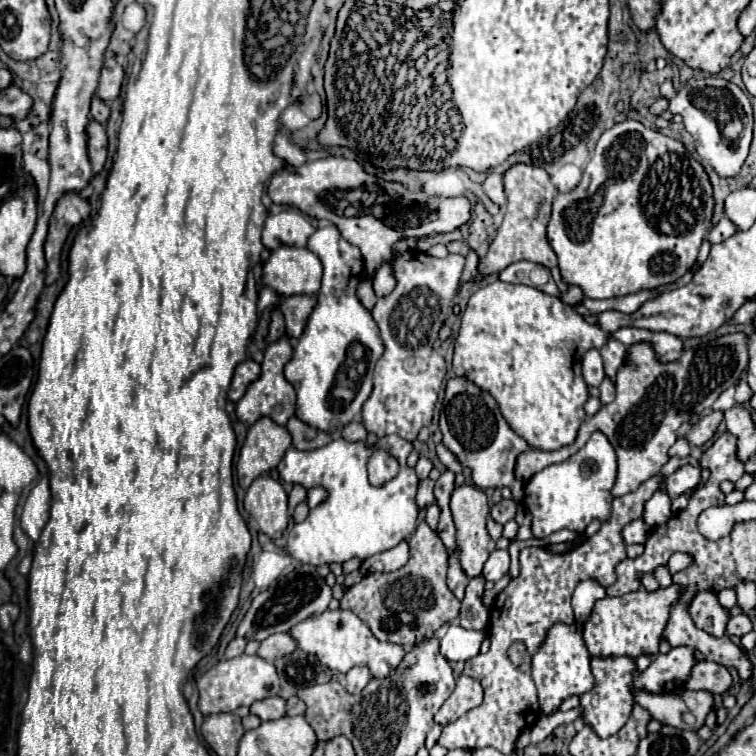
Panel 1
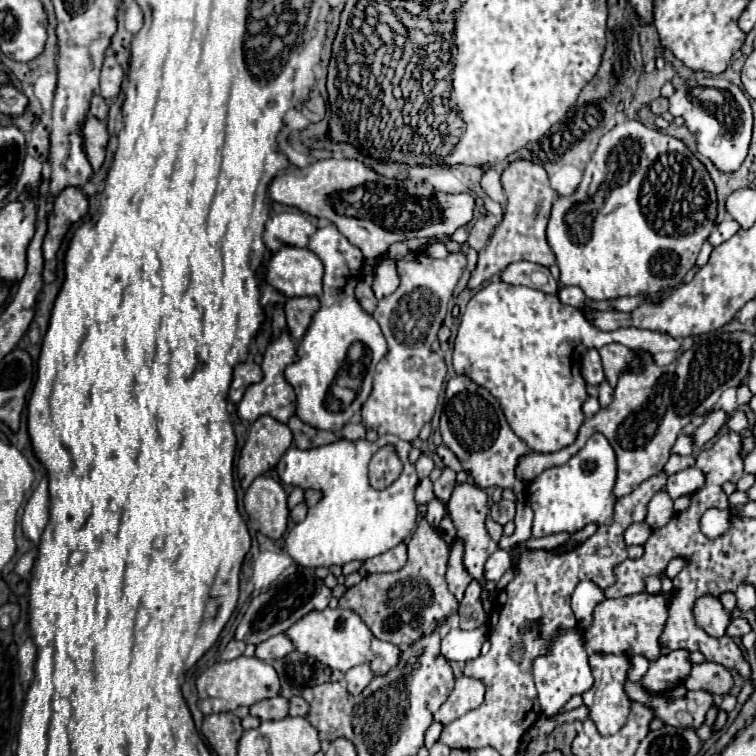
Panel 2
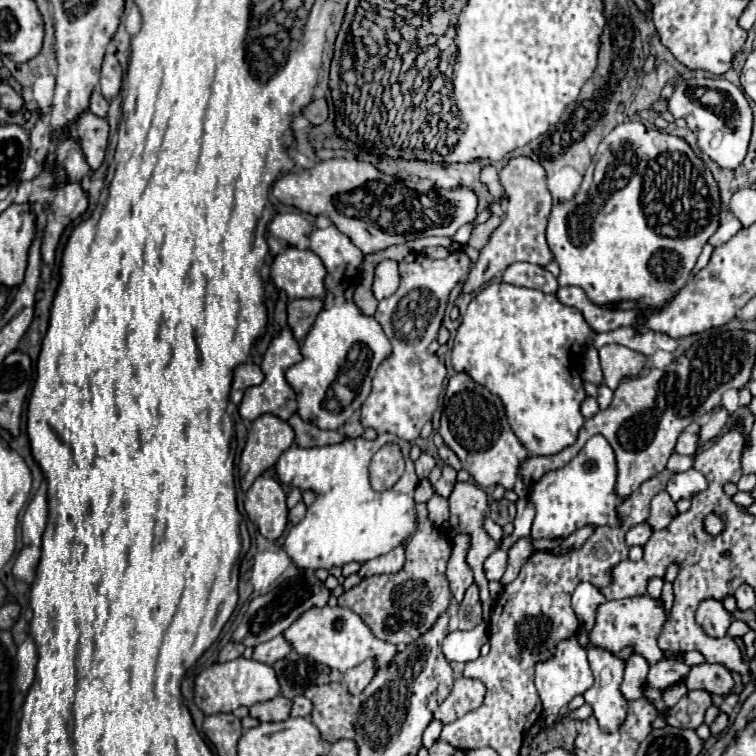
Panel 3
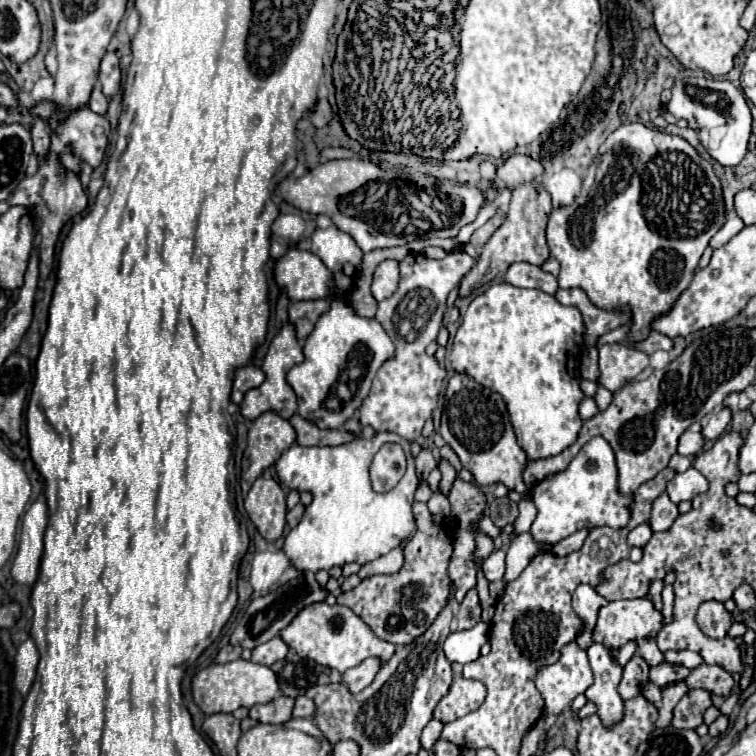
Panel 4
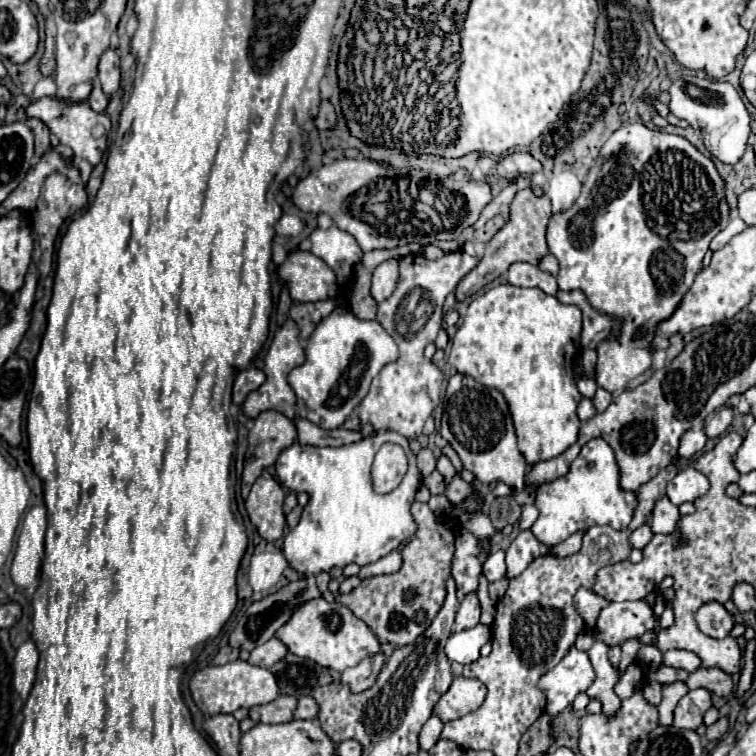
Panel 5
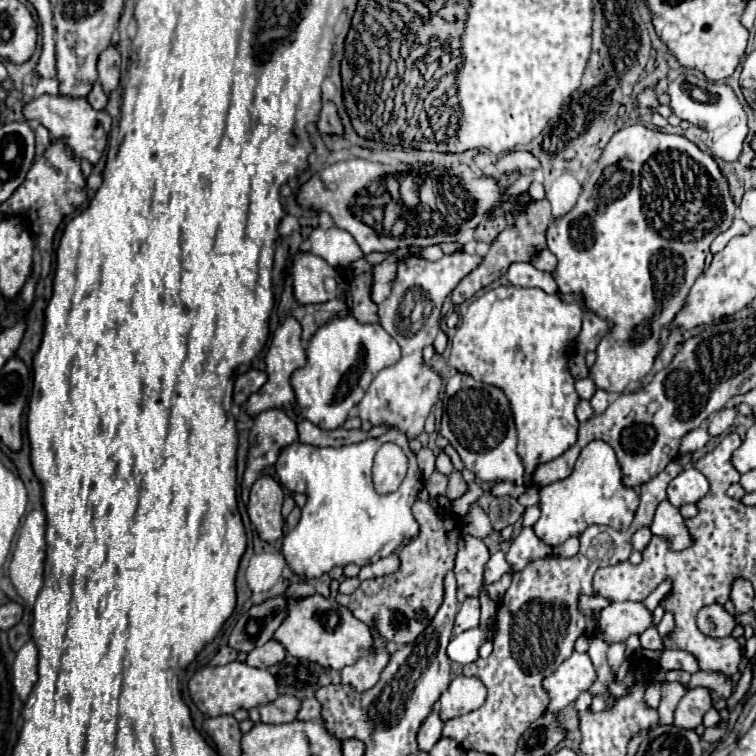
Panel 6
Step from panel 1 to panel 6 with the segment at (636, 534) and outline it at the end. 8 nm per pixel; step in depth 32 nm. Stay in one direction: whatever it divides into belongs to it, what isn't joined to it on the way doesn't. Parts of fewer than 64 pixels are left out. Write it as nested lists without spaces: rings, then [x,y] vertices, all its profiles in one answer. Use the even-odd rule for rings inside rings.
[[[640,528],[638,532],[634,532],[634,536],[632,536],[632,546],[634,546],[634,550],[642,552],[642,550],[648,546],[650,538],[652,538],[650,528]]]

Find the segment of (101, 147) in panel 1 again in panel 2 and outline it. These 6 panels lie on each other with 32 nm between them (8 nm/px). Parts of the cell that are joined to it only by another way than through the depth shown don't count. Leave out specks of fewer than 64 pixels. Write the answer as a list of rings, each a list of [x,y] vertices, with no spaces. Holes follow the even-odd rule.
[[[86,116],[80,134],[82,134],[82,140],[84,140],[84,152],[88,156],[88,162],[96,172],[102,166],[104,156],[106,156],[108,126],[106,126],[104,120],[98,120],[96,116]]]

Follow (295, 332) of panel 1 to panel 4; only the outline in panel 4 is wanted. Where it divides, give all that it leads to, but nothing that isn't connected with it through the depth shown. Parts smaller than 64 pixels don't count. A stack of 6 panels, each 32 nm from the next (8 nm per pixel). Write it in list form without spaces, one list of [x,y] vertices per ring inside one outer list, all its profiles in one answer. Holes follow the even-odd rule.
[[[308,300],[308,302],[292,302],[290,304],[290,322],[296,326],[298,342],[304,344],[304,340],[310,336],[312,328],[316,326],[316,320],[328,312],[330,300]]]

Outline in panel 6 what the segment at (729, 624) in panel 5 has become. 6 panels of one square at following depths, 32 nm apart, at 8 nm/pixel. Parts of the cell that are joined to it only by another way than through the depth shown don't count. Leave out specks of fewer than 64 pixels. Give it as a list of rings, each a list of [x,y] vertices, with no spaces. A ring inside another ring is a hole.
[[[710,604],[704,606],[698,612],[698,628],[714,638],[724,638],[730,636],[736,626],[736,620],[732,614],[728,614],[720,604]]]

